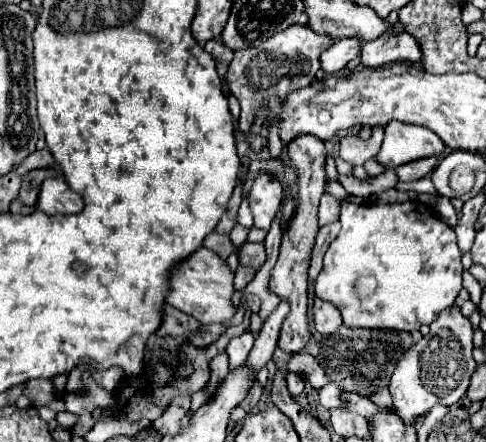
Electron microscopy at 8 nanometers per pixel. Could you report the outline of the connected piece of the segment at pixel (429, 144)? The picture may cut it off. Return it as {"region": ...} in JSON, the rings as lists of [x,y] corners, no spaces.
{"region":[[[391,121],[385,127],[385,139],[381,151],[375,155],[375,161],[385,169],[399,167],[413,159],[441,155],[445,145],[433,131],[425,131],[423,127],[405,125],[401,121]]]}

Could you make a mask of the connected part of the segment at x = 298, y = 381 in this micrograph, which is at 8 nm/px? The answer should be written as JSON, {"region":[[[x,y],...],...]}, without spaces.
{"region":[[[289,373],[287,375],[287,387],[289,387],[289,393],[291,397],[299,397],[303,393],[303,387],[305,387],[305,381],[297,375],[297,373]]]}

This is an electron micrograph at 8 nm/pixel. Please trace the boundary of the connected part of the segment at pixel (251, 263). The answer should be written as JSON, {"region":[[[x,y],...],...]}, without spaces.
{"region":[[[243,243],[239,249],[239,263],[245,267],[259,269],[265,261],[265,247],[263,243]]]}

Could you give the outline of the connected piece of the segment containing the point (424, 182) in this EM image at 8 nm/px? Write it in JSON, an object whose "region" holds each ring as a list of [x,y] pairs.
{"region":[[[423,177],[423,179],[419,179],[419,181],[411,181],[411,183],[399,181],[395,189],[399,189],[399,191],[417,191],[417,193],[437,193],[429,177]]]}

